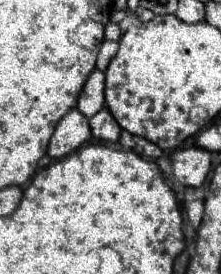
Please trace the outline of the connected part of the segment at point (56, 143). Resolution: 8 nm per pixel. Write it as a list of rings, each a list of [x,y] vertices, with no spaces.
[[[77,109],[65,113],[53,129],[53,135],[47,145],[47,155],[53,159],[69,155],[75,147],[79,147],[89,137],[87,117],[81,115]]]

